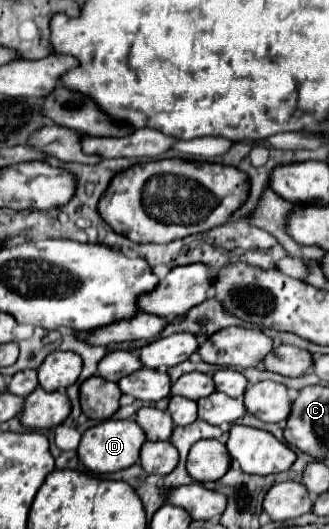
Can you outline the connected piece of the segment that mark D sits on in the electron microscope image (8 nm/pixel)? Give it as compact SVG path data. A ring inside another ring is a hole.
M107 419L95 427L89 427L83 437L81 443L77 447L77 455L79 461L93 473L113 473L113 471L121 471L131 467L137 457L139 457L139 449L145 443L145 435L143 429L133 421L133 419Z

